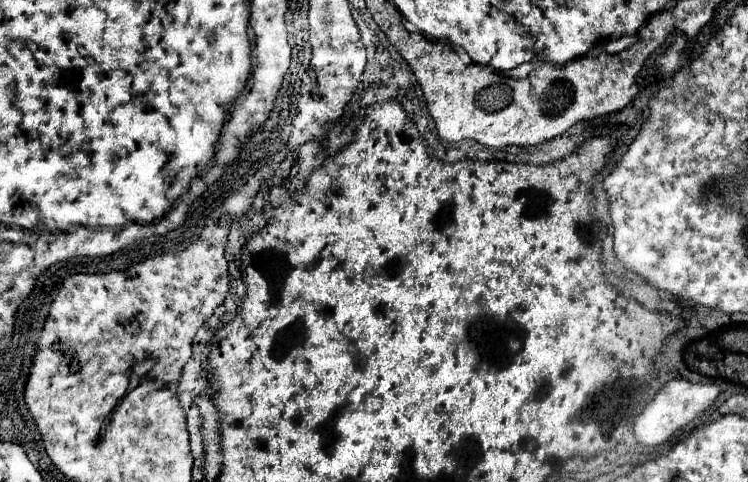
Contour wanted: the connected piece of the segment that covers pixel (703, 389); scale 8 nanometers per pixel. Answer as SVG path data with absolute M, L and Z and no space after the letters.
M670 379L664 387L654 395L654 399L642 409L642 413L634 419L634 435L636 441L646 447L656 447L666 443L674 431L698 419L720 395L720 387L716 383L692 383L686 379Z

